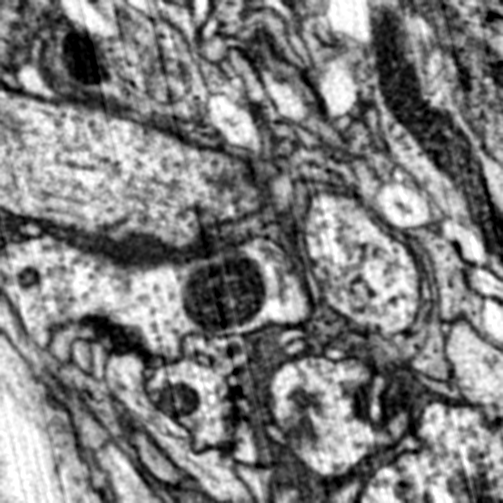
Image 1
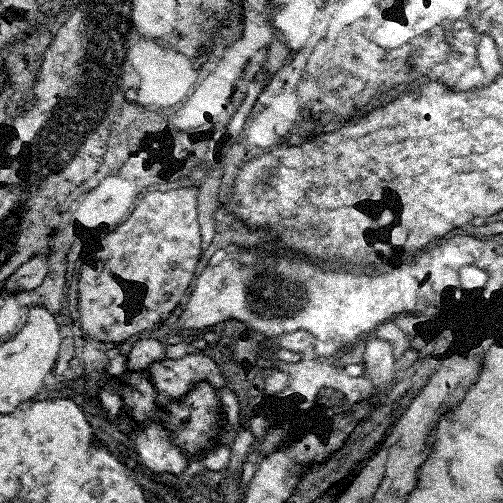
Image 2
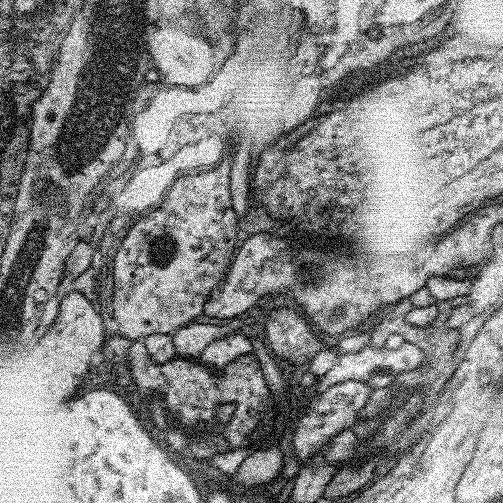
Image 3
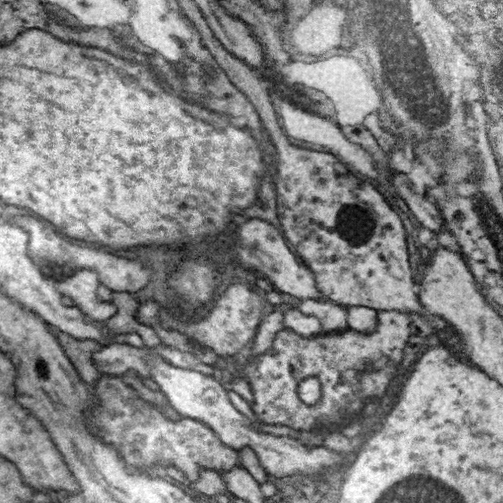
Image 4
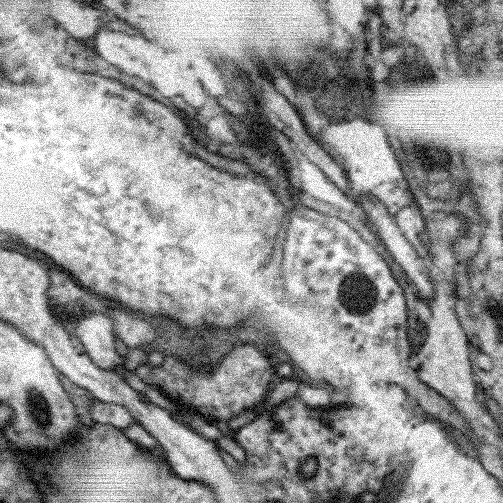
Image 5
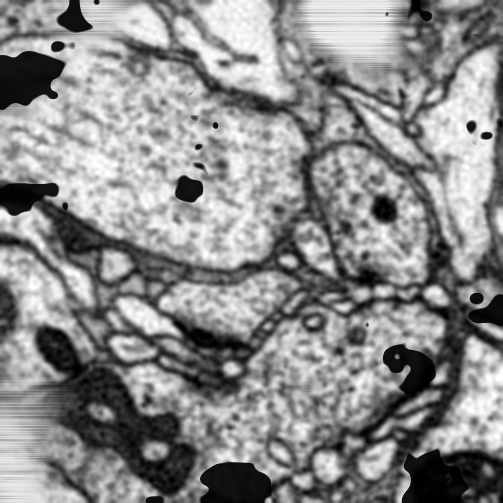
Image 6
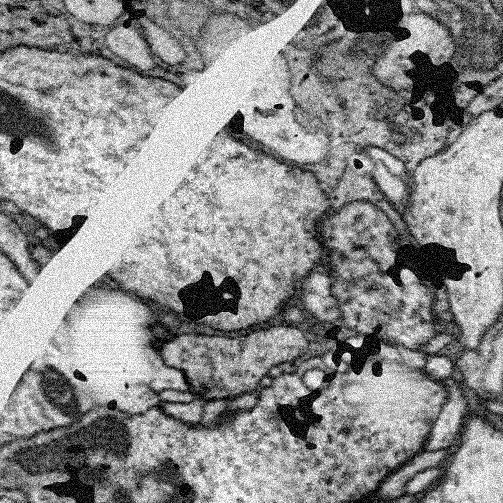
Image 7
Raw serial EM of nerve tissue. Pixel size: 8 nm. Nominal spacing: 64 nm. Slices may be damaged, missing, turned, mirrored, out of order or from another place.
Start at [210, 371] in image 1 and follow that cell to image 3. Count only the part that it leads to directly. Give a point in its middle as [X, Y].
[379, 367]

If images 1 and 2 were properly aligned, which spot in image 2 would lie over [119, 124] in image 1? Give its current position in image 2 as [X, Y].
[383, 124]

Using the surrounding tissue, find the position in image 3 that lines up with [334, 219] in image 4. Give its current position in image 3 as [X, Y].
[182, 243]

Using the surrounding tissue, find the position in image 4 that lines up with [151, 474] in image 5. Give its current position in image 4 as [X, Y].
[155, 415]

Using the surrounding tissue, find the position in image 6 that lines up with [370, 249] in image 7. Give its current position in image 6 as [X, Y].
[367, 192]

